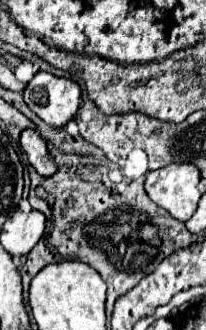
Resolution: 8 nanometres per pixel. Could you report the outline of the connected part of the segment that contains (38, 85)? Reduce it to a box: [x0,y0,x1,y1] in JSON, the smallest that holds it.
[23,71,81,127]

